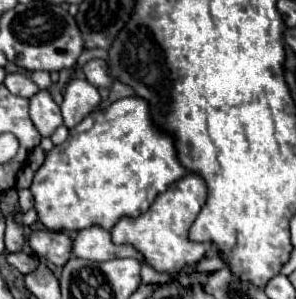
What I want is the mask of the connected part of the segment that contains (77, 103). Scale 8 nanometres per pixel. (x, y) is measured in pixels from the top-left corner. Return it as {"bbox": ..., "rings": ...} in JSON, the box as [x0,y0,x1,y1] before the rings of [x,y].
{"bbox":[61,78,101,130],"rings":[[[73,78],[67,84],[67,90],[65,90],[63,98],[65,100],[63,100],[61,112],[63,112],[65,126],[69,130],[75,128],[101,102],[101,96],[99,96],[97,88],[93,84],[89,84],[87,80],[81,80],[81,78]]]}

